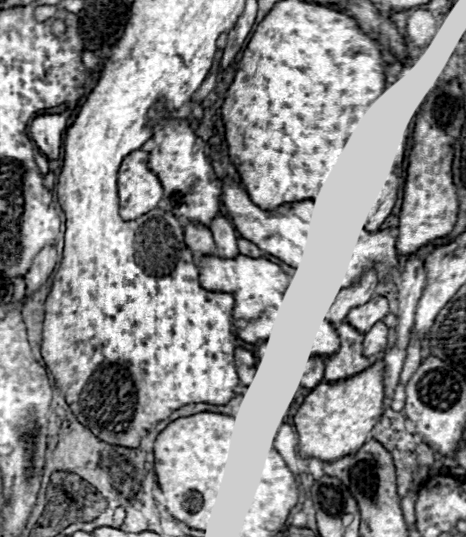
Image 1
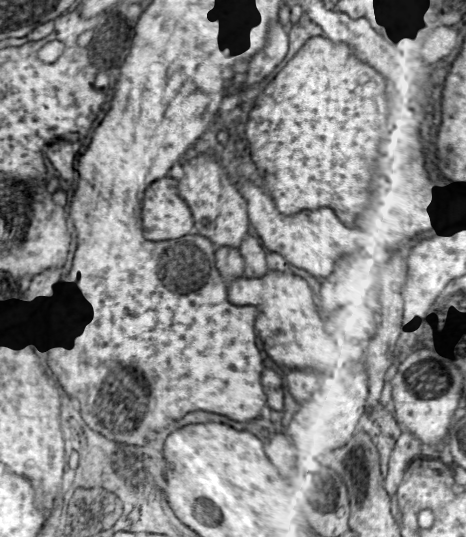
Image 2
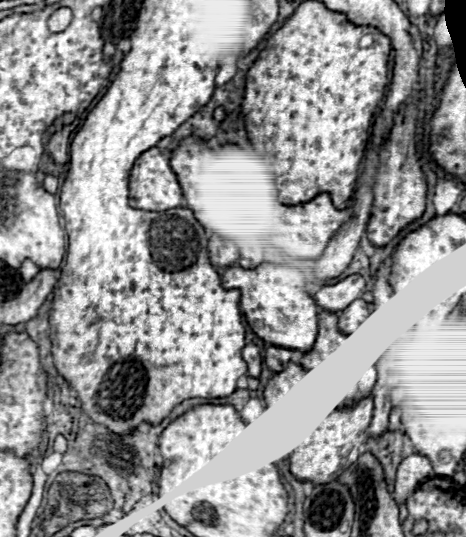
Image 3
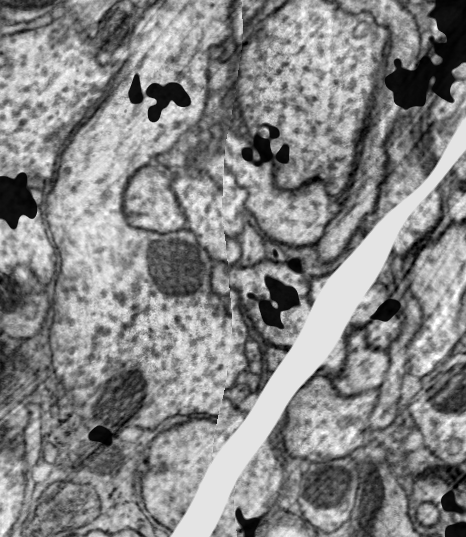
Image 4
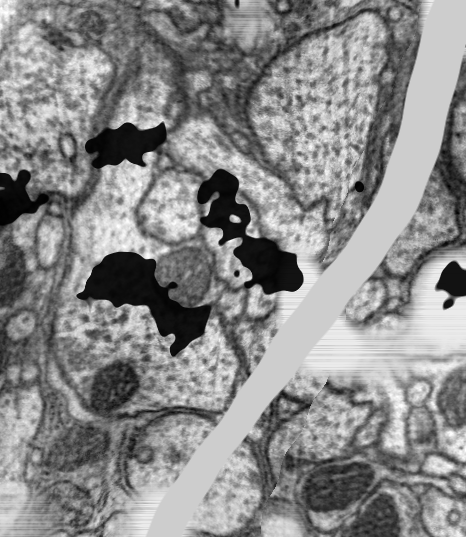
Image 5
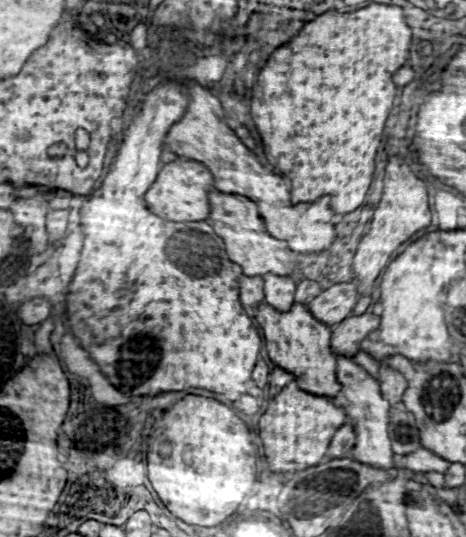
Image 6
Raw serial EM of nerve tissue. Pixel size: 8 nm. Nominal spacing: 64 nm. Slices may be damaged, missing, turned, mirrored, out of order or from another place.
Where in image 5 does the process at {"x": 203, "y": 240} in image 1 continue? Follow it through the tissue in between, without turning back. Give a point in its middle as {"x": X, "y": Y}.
{"x": 232, "y": 305}

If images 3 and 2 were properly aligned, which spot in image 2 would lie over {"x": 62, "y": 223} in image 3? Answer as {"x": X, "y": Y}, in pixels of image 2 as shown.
{"x": 70, "y": 238}

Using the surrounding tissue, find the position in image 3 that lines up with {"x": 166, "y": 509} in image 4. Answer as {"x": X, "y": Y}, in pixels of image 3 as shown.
{"x": 182, "y": 508}

